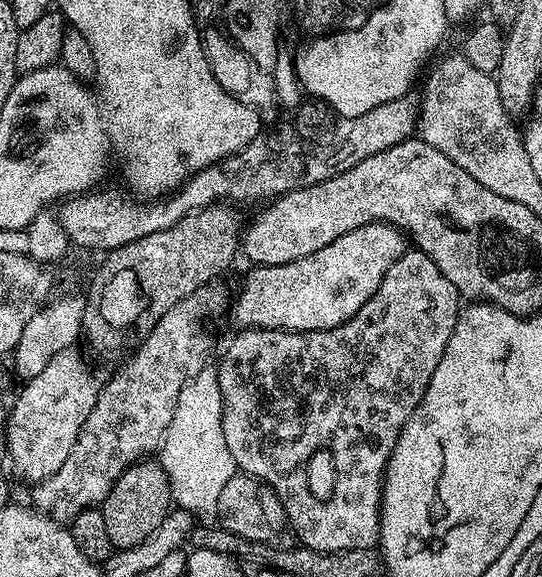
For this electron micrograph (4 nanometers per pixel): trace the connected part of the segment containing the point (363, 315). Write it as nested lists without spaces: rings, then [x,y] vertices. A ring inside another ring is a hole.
[[[413,247],[405,252],[397,262],[387,271],[387,275],[383,275],[379,291],[375,291],[375,295],[371,295],[371,299],[367,299],[367,303],[363,303],[363,307],[358,311],[357,316],[352,321],[345,321],[339,327],[334,329],[324,329],[323,331],[311,331],[310,333],[287,333],[284,329],[244,329],[238,332],[238,337],[229,345],[229,350],[225,353],[221,365],[216,368],[217,382],[221,388],[221,398],[225,404],[223,411],[223,439],[227,439],[227,451],[231,451],[231,459],[238,467],[242,474],[249,474],[258,481],[265,482],[273,489],[275,495],[279,498],[288,517],[288,528],[294,533],[297,532],[297,541],[302,546],[314,549],[317,552],[325,553],[343,553],[352,549],[372,550],[378,544],[381,535],[381,490],[385,483],[385,468],[391,459],[391,451],[395,447],[395,443],[399,439],[401,429],[407,423],[407,419],[415,411],[415,407],[423,399],[423,395],[427,391],[427,383],[431,383],[431,375],[435,375],[435,367],[439,367],[439,359],[443,359],[443,351],[447,347],[447,339],[451,339],[451,331],[455,327],[459,316],[459,294],[457,288],[451,283],[451,279],[447,279],[447,275],[443,275],[443,271],[439,271],[439,267],[435,267],[435,263],[422,253],[420,249]]]

